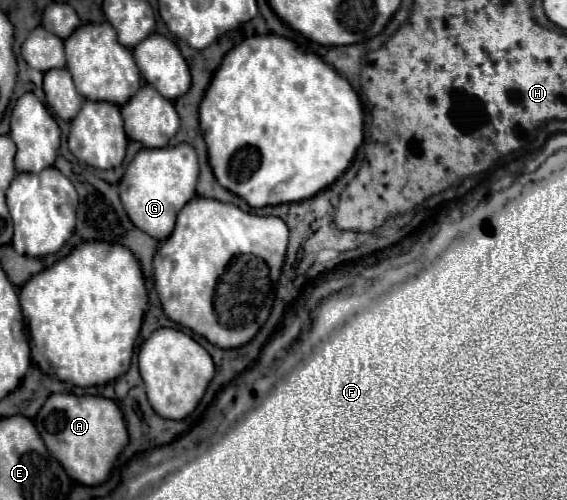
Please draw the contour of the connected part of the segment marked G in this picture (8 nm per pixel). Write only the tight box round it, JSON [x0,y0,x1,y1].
[118,143,198,241]

